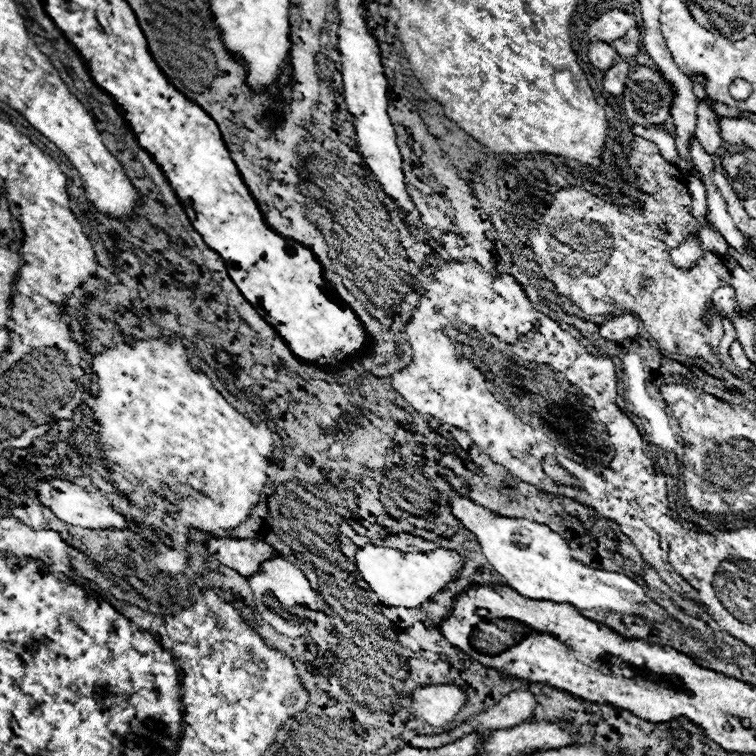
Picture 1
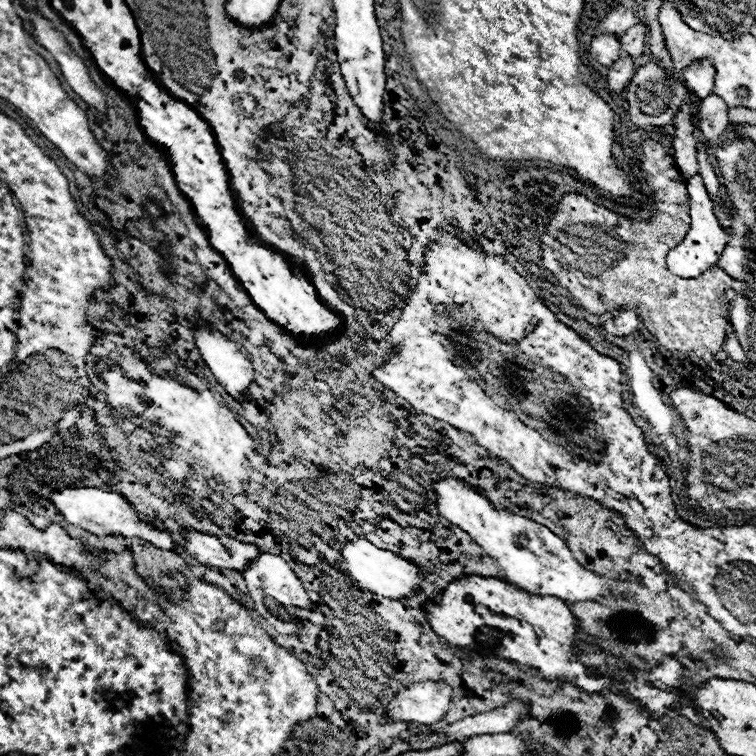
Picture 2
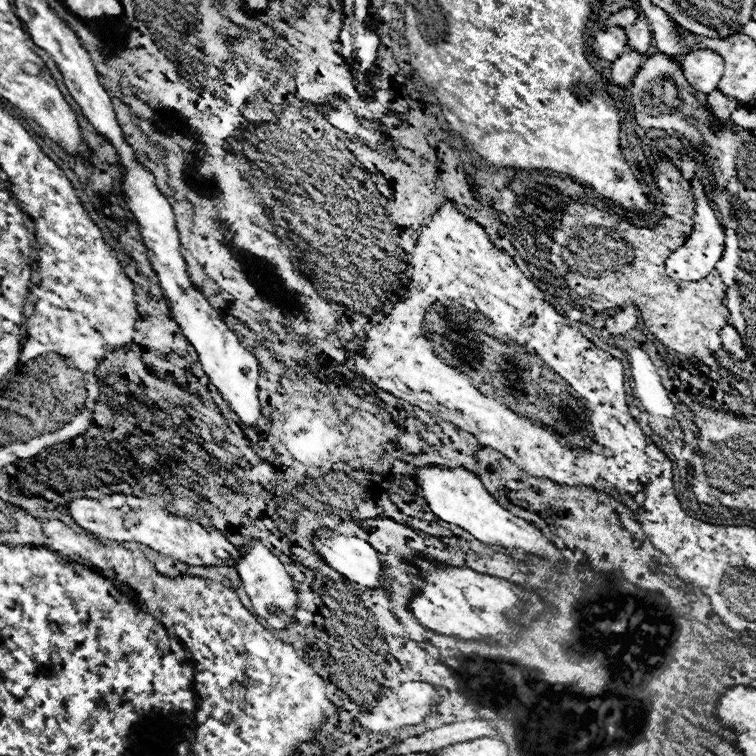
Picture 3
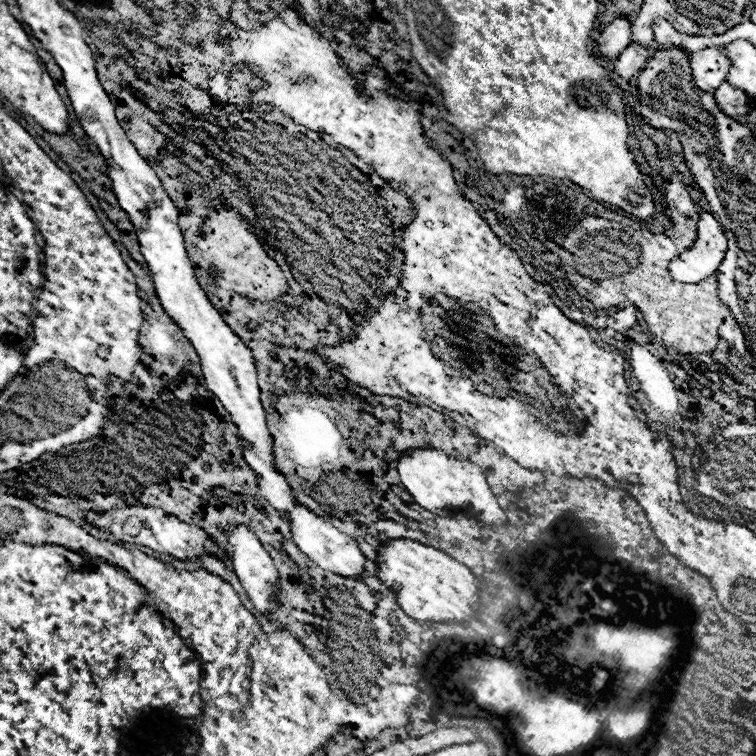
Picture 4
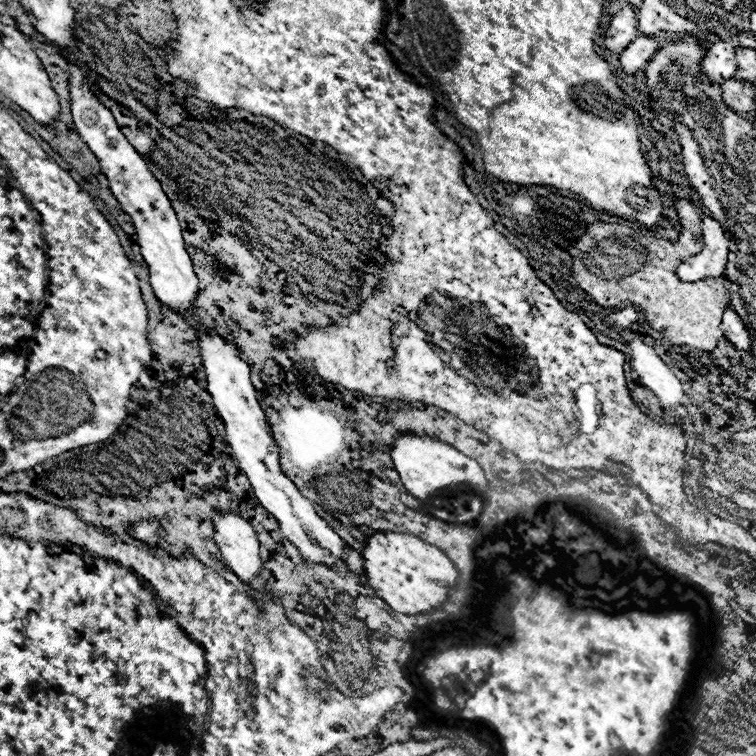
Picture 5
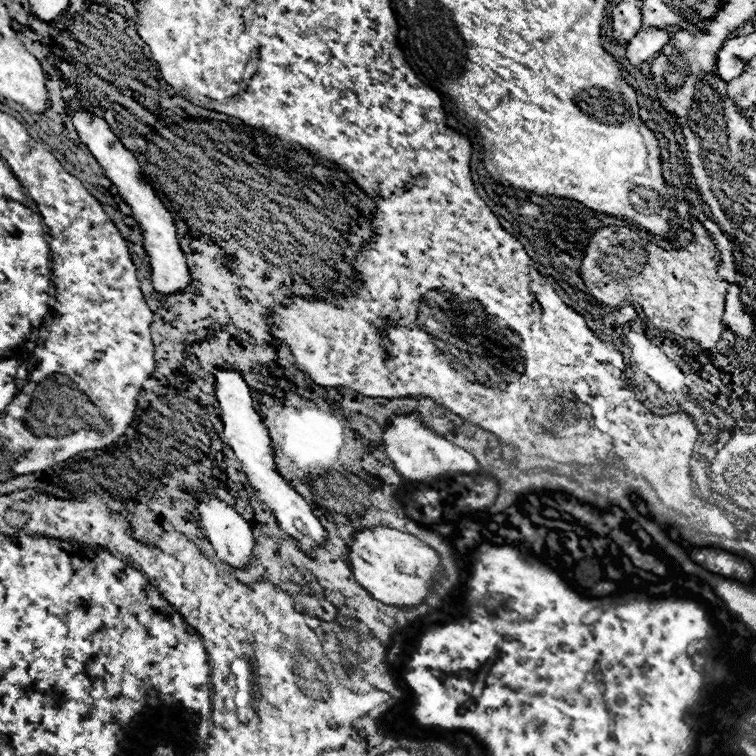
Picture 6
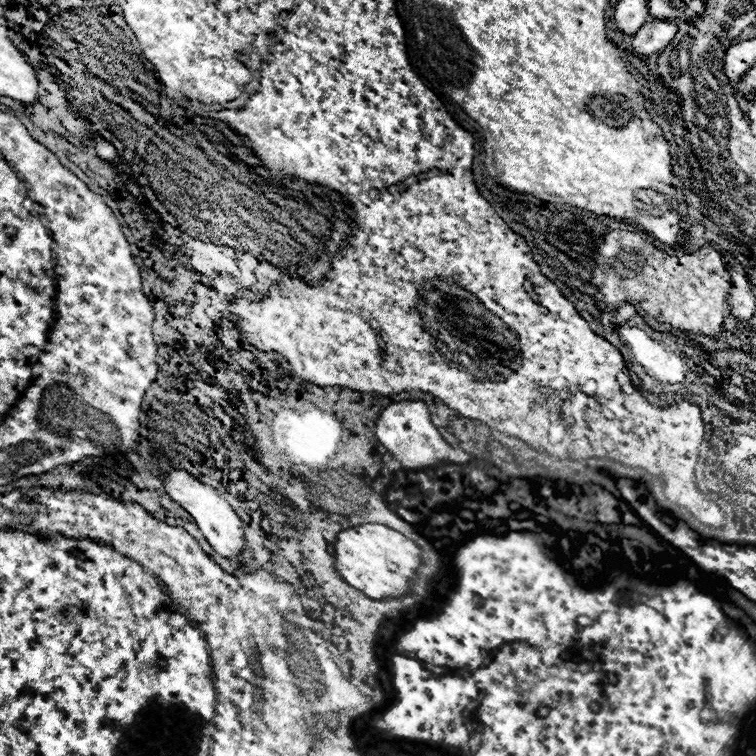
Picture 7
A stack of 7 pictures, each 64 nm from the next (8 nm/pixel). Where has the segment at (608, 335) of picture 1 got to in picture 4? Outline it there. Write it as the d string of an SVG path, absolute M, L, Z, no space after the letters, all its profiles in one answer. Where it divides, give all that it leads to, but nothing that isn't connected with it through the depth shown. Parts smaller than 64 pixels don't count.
M628 306L628 308L624 308L624 310L616 312L616 314L612 314L612 316L608 318L608 326L610 326L610 328L614 328L616 332L630 330L630 328L632 328L632 326L636 326L636 322L638 322L636 312L638 312L638 310L636 310L634 306Z

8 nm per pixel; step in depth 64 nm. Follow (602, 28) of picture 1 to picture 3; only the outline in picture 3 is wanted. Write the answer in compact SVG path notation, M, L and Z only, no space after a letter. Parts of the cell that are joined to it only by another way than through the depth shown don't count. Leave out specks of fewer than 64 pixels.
M622 8L622 10L614 12L614 14L606 20L604 30L612 28L612 26L618 26L618 28L630 28L632 24L636 24L636 20L638 20L638 12L636 12L634 8Z

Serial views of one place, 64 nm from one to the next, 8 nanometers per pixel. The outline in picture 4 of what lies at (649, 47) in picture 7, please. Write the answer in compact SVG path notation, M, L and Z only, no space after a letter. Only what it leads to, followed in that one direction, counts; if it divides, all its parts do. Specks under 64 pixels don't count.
M630 44L614 62L614 74L618 74L624 80L632 80L646 64L646 60L652 56L650 48Z

